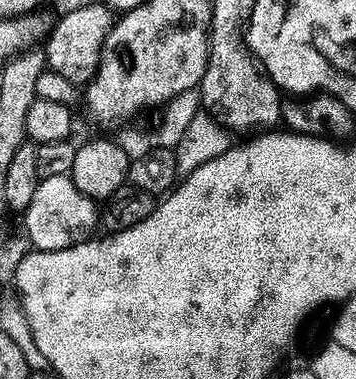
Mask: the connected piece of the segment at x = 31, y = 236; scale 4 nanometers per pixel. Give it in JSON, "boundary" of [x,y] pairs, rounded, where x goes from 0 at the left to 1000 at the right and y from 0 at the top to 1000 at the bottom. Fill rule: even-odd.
{"boundary":[[[194,462],[132,467],[104,485],[98,512],[87,517],[87,541],[65,559],[70,609],[84,644],[107,662],[199,657],[199,646],[239,641],[264,628],[278,599],[278,546],[244,509],[211,488]]]}

